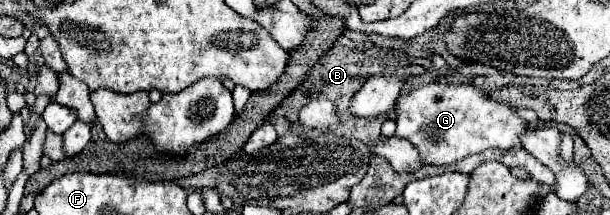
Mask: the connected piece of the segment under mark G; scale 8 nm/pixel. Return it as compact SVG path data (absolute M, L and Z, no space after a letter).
M433 81L411 89L399 97L395 117L395 135L411 141L425 165L449 165L489 147L505 151L521 149L521 135L529 129L517 107L491 99L473 83Z

